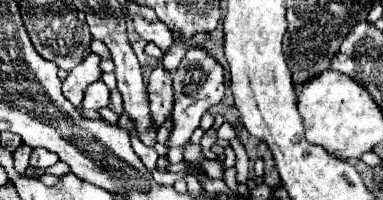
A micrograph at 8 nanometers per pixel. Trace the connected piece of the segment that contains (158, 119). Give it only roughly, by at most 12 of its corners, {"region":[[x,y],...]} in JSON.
{"region":[[161,68],[151,72],[147,92],[153,128],[171,116],[171,76]]}

